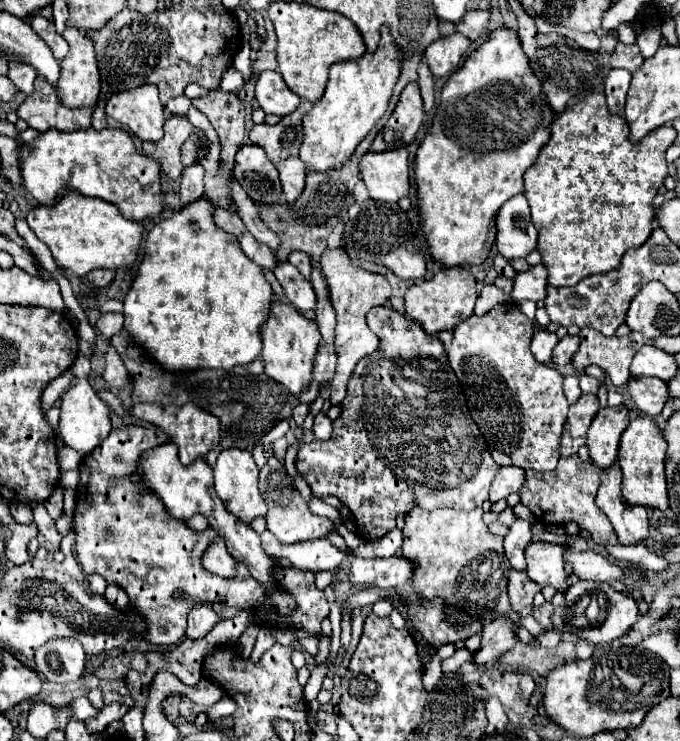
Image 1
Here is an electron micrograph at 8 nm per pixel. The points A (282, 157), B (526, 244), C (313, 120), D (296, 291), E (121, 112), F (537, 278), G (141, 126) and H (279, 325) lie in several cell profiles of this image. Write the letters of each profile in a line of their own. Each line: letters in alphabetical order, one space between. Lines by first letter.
A
B
C
D
E G
F
H

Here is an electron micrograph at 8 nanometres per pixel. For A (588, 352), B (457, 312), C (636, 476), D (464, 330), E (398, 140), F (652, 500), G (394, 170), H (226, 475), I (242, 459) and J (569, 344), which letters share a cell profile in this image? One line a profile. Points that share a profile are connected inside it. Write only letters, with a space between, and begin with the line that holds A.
A
B
C F
D
E
G
H I
J

